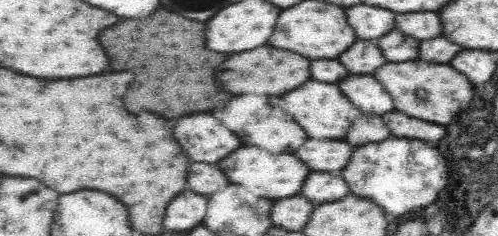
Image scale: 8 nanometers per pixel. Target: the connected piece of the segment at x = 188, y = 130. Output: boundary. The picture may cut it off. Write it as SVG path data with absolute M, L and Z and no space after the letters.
M205 113L177 119L173 137L187 159L195 163L216 164L221 157L239 147L237 137Z

